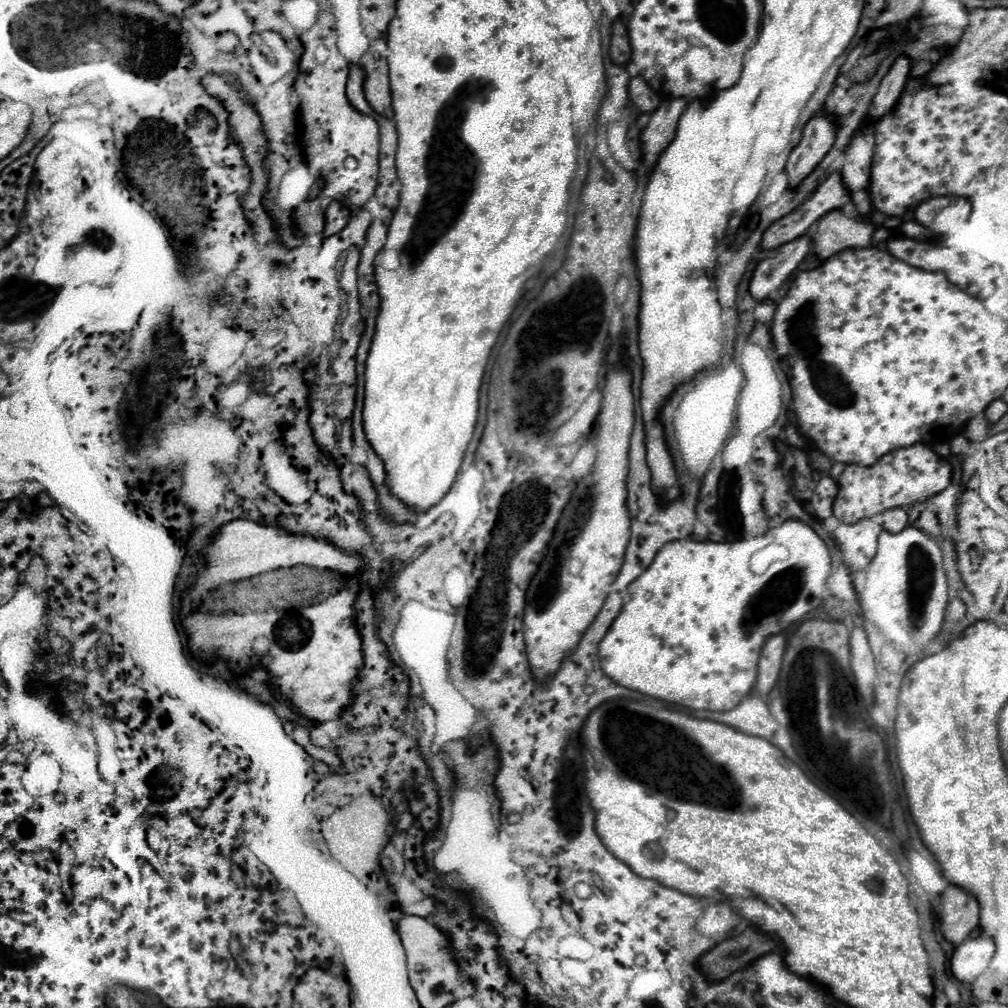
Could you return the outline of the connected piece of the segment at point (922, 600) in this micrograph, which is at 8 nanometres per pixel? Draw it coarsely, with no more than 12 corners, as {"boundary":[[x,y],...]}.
{"boundary":[[882,531],[858,595],[906,651],[938,635],[948,587],[936,541]]}

